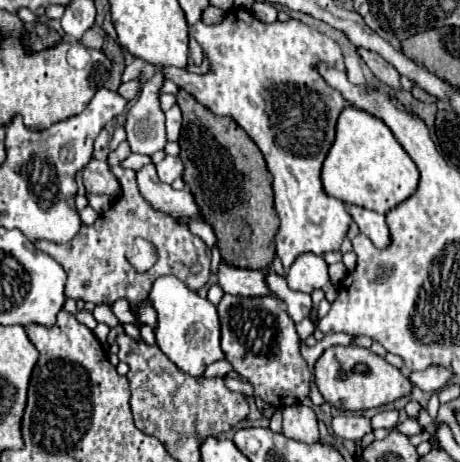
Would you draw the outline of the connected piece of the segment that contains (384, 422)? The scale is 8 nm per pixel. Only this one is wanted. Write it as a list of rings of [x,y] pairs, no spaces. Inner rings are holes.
[[[382,410],[376,416],[372,416],[372,428],[386,428],[392,430],[398,422],[398,410]]]

